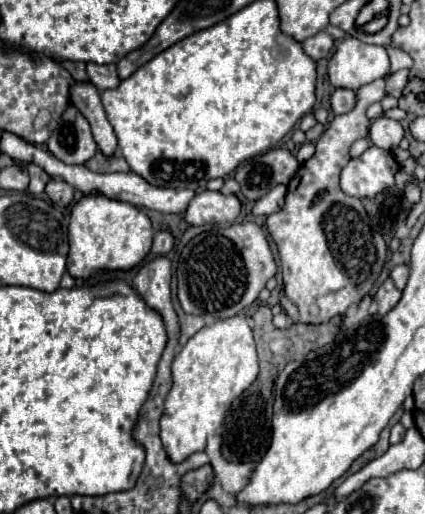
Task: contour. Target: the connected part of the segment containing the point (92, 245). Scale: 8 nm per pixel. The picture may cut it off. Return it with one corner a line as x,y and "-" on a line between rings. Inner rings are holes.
101,195
81,197
71,209
67,273
73,279
89,279
99,271
129,271
151,251
153,229
149,217
137,207

